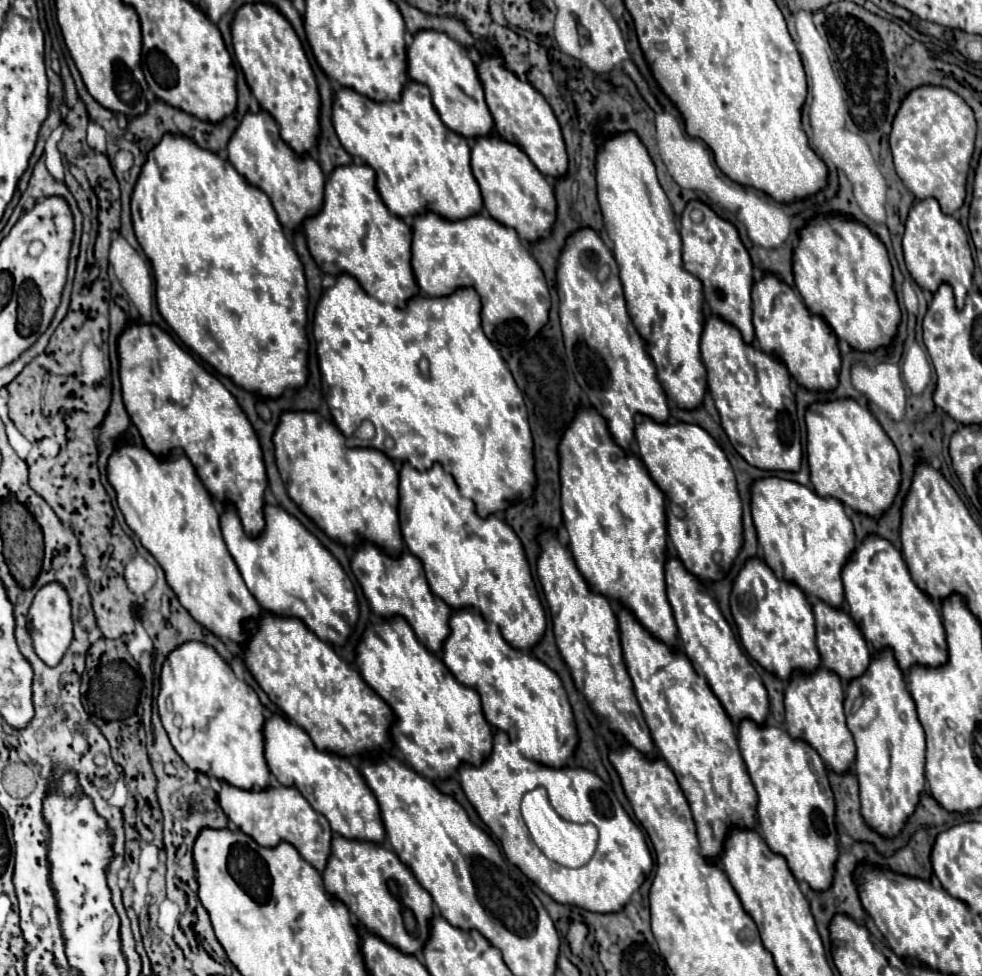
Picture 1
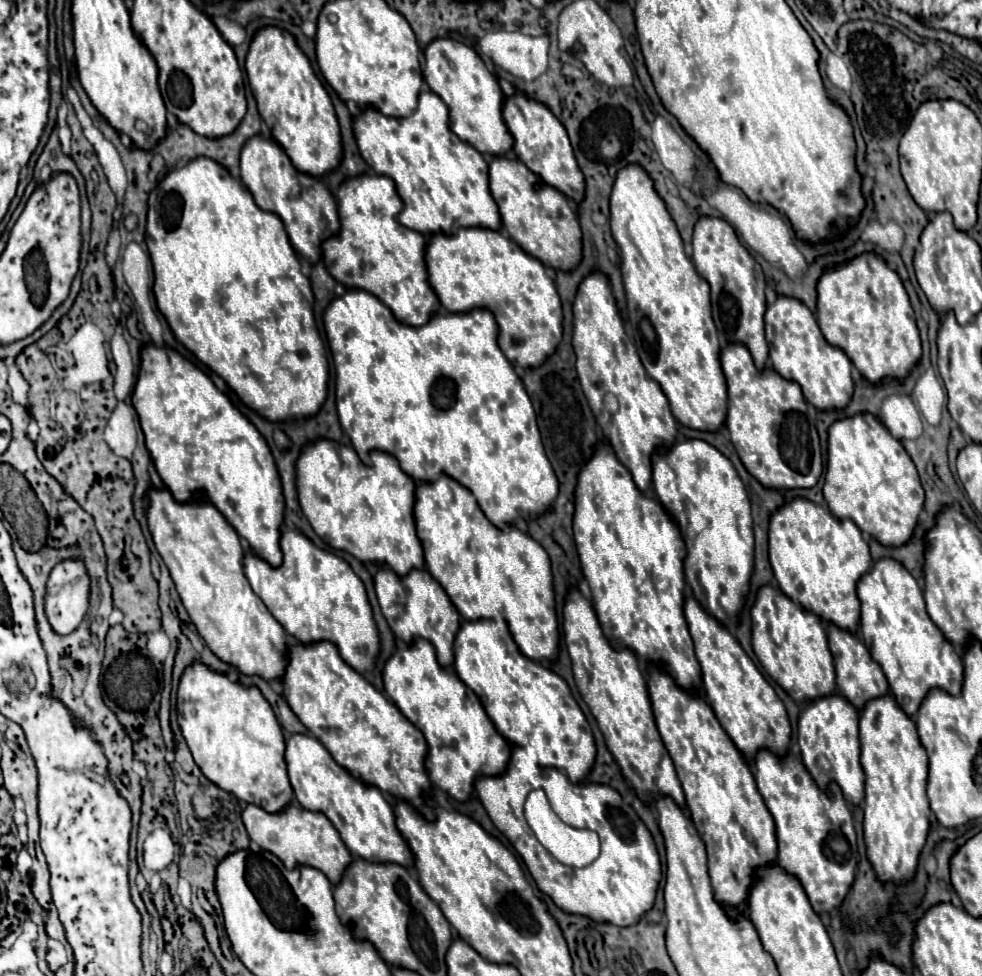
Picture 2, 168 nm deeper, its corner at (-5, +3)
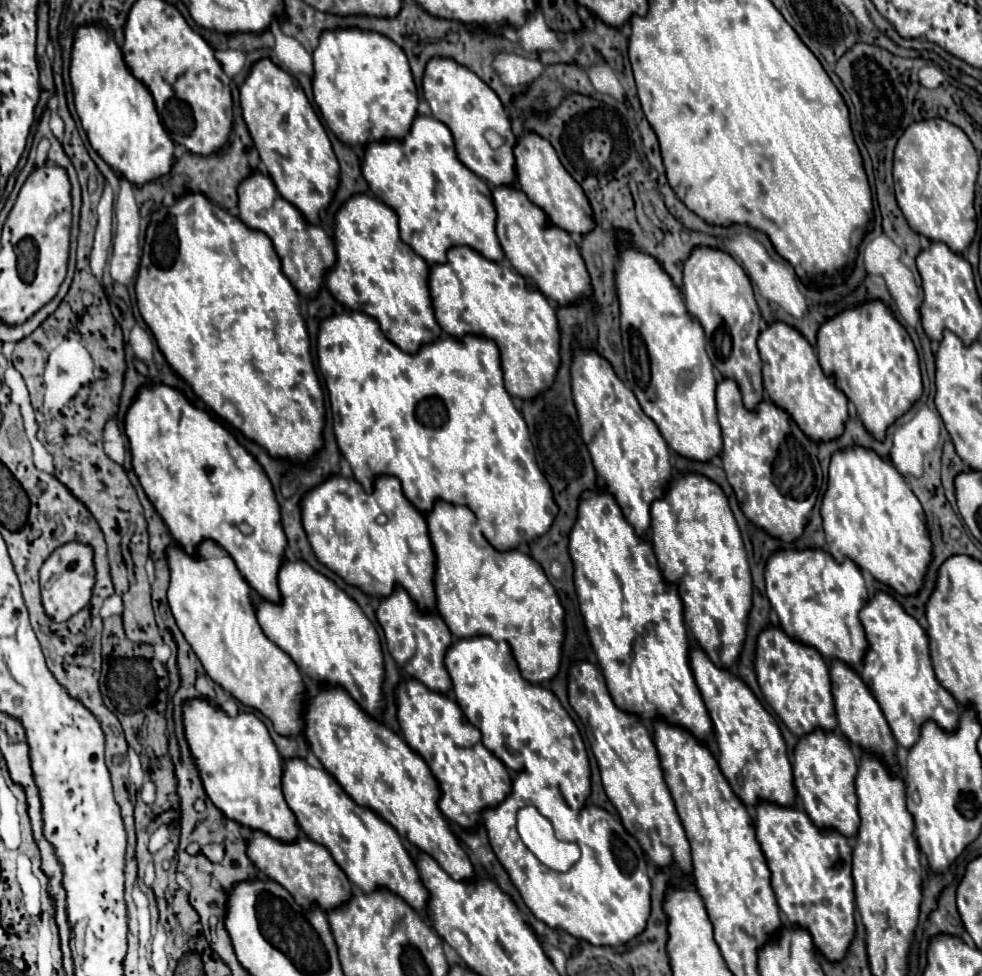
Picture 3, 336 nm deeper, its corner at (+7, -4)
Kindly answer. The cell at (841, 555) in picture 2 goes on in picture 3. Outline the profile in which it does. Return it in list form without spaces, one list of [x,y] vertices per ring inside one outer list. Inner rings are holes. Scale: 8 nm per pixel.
[[[782,550],[766,564],[766,592],[782,630],[790,638],[816,648],[826,660],[840,660],[854,670],[862,666],[868,640],[858,614],[868,602],[868,592],[862,572],[852,560],[838,564],[826,550]]]

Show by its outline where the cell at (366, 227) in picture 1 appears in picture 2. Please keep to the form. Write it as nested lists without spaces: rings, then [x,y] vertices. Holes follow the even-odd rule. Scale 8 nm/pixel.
[[[358,175],[338,187],[340,229],[322,243],[324,267],[346,287],[364,289],[396,313],[404,325],[424,325],[440,309],[440,301],[424,273],[424,235],[398,221],[402,201],[386,175]]]

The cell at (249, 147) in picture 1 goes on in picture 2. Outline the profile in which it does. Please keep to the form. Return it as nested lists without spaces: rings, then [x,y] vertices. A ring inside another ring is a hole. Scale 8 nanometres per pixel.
[[[264,135],[250,137],[242,147],[240,177],[252,193],[256,205],[264,211],[276,213],[282,219],[292,247],[314,263],[320,257],[320,241],[324,241],[328,233],[336,233],[340,227],[336,217],[336,201],[326,185],[318,177],[298,171],[286,151],[274,139],[266,139]]]

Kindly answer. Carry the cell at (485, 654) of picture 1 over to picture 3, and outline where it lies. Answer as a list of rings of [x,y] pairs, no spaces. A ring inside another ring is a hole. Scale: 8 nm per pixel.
[[[490,636],[456,640],[446,654],[446,668],[454,684],[456,702],[460,704],[468,722],[482,732],[482,744],[514,772],[542,770],[540,774],[544,774],[548,780],[560,786],[560,792],[564,800],[568,800],[570,808],[576,810],[584,808],[592,788],[590,788],[590,764],[588,764],[588,754],[582,736],[574,720],[570,718],[570,714],[562,708],[560,700],[550,690],[538,684],[530,684],[528,680],[522,678],[510,646]]]

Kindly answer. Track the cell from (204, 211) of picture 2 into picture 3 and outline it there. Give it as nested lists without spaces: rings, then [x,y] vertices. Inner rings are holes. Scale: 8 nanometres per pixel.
[[[200,194],[182,196],[180,200],[176,200],[176,204],[172,208],[156,210],[152,214],[150,226],[146,230],[144,254],[142,254],[140,272],[136,278],[136,302],[138,302],[138,310],[144,318],[144,322],[152,330],[156,344],[158,344],[160,352],[164,354],[166,362],[170,364],[170,368],[192,386],[194,394],[208,408],[212,408],[216,416],[226,420],[232,428],[240,430],[248,440],[262,446],[268,452],[268,456],[272,456],[272,458],[286,458],[292,464],[306,464],[308,460],[312,460],[316,456],[316,452],[322,448],[322,428],[324,428],[324,412],[326,412],[324,410],[324,394],[322,394],[322,388],[320,388],[320,382],[318,382],[318,376],[316,376],[316,370],[312,364],[310,340],[308,340],[306,324],[300,316],[298,292],[294,290],[290,280],[284,276],[280,258],[276,256],[274,246],[264,232],[250,230],[238,218],[234,218],[226,210],[214,206],[210,200],[206,200]]]

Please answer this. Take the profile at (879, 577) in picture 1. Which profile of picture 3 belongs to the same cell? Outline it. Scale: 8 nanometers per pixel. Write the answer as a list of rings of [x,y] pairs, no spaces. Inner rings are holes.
[[[876,592],[868,600],[860,612],[860,620],[866,630],[870,648],[858,674],[880,704],[880,710],[888,720],[896,742],[910,750],[920,738],[922,724],[928,720],[936,722],[946,732],[954,732],[958,728],[962,710],[960,704],[952,700],[952,694],[936,680],[930,660],[928,636],[920,624],[908,616],[904,608],[886,592]]]

